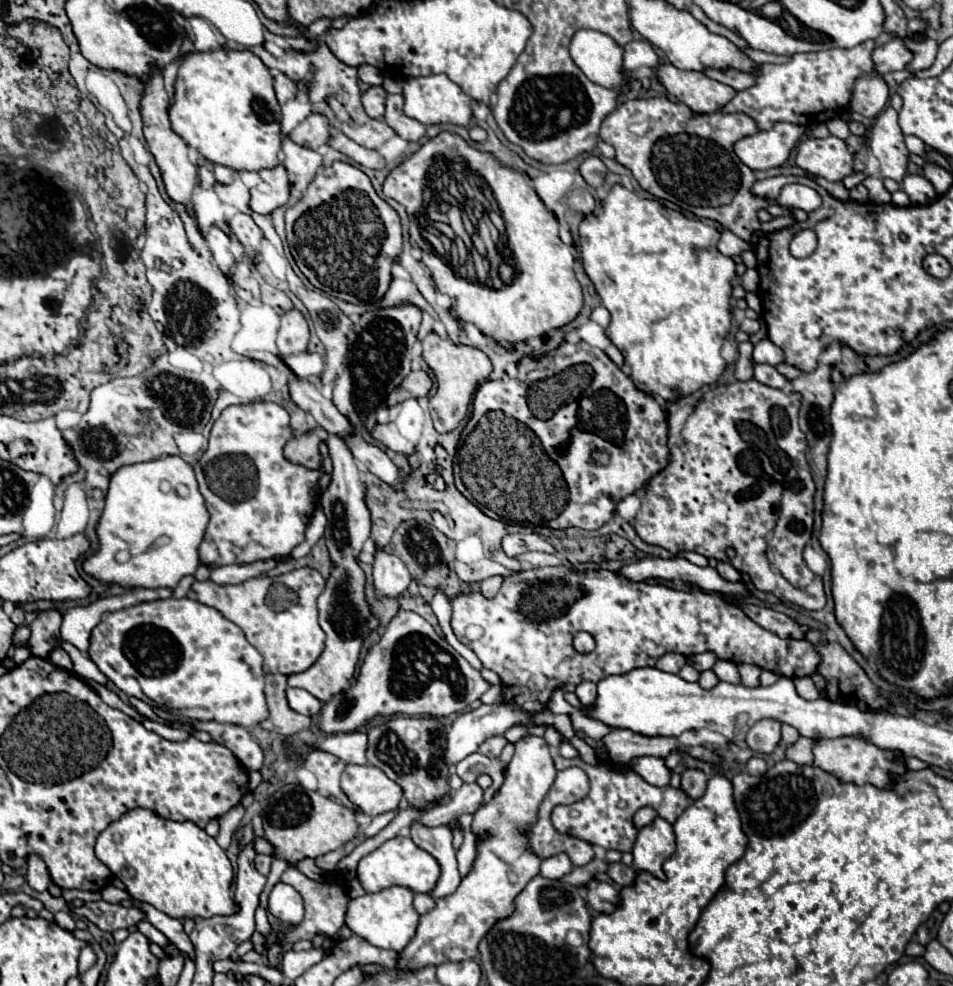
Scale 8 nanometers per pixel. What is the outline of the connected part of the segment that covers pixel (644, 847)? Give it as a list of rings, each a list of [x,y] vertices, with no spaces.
[[[654,818],[652,824],[638,830],[636,844],[632,848],[634,856],[634,870],[638,872],[650,872],[652,876],[666,880],[666,874],[662,870],[664,860],[674,852],[674,830],[672,824],[668,824],[664,818]]]

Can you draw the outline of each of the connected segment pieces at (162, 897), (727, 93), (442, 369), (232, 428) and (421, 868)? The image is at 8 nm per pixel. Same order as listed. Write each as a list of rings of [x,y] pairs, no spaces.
[[[134,808],[120,816],[120,820],[112,822],[96,840],[96,856],[102,864],[110,868],[114,876],[118,876],[126,892],[138,900],[146,902],[160,912],[168,914],[170,918],[210,918],[216,914],[232,914],[236,906],[230,896],[230,882],[232,882],[232,866],[226,858],[226,852],[216,844],[212,836],[208,836],[202,828],[194,822],[174,822],[168,818],[158,816],[146,808]]]
[[[670,62],[658,64],[654,70],[668,94],[672,94],[678,102],[686,104],[692,112],[698,114],[720,110],[720,106],[730,102],[736,94],[736,90],[732,90],[730,86],[724,86],[722,82],[704,76],[702,72],[680,70]]]
[[[430,332],[422,340],[422,350],[424,350],[422,358],[434,370],[436,380],[438,380],[438,390],[430,398],[430,414],[434,420],[434,428],[438,432],[450,432],[460,424],[460,420],[466,418],[466,410],[468,410],[468,404],[470,404],[476,388],[492,372],[492,362],[480,348],[454,344],[450,338],[442,338],[436,332]]]
[[[254,402],[230,406],[214,422],[210,432],[210,446],[194,466],[200,494],[204,496],[206,510],[210,512],[210,522],[198,554],[200,562],[210,570],[226,564],[252,564],[258,560],[288,556],[294,546],[304,542],[304,530],[316,506],[318,492],[314,488],[320,472],[304,470],[304,466],[296,466],[282,456],[282,448],[292,436],[288,420],[290,416],[282,406],[270,402]]]
[[[396,836],[392,840],[386,840],[382,846],[378,846],[374,852],[364,856],[358,862],[358,882],[366,892],[380,892],[388,886],[406,886],[412,892],[430,892],[440,876],[438,862],[424,850],[420,850],[410,838]]]

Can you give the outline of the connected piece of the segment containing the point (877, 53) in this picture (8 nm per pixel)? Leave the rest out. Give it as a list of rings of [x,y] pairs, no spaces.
[[[894,38],[884,46],[874,48],[872,60],[876,74],[888,74],[894,70],[904,70],[904,66],[912,60],[912,52],[904,46],[902,38]]]

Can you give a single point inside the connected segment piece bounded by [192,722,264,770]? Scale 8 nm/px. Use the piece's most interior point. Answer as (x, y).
(240, 741)

